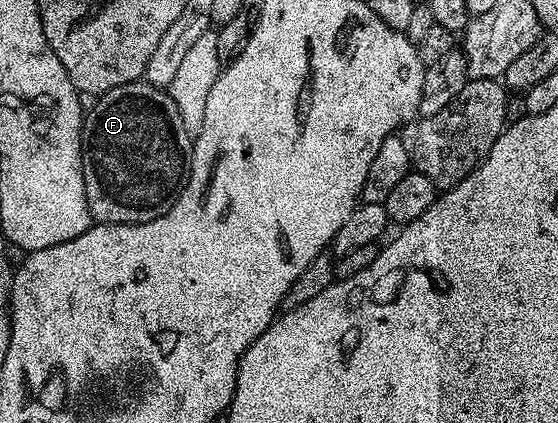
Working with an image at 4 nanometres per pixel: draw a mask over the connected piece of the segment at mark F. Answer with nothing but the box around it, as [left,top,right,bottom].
[80,79,194,226]

